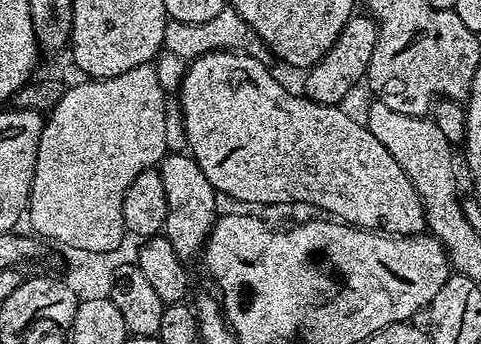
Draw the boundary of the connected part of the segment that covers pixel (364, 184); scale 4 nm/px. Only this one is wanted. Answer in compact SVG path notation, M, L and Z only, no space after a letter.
M204 51L201 55L196 55L194 59L186 64L186 71L183 83L177 90L177 106L182 111L184 132L187 135L186 146L192 159L201 165L201 173L209 177L209 185L213 185L216 192L228 194L229 197L236 198L237 201L249 202L254 205L260 203L316 203L320 207L320 212L334 217L340 223L347 223L351 227L362 227L364 231L382 231L385 235L417 235L424 230L423 206L421 197L417 197L417 189L413 189L413 181L405 177L405 169L393 161L393 153L373 137L373 133L368 129L366 122L354 119L351 115L346 115L339 105L329 103L315 103L308 99L306 94L290 95L277 80L271 76L269 68L263 64L262 58L249 55L243 51Z

